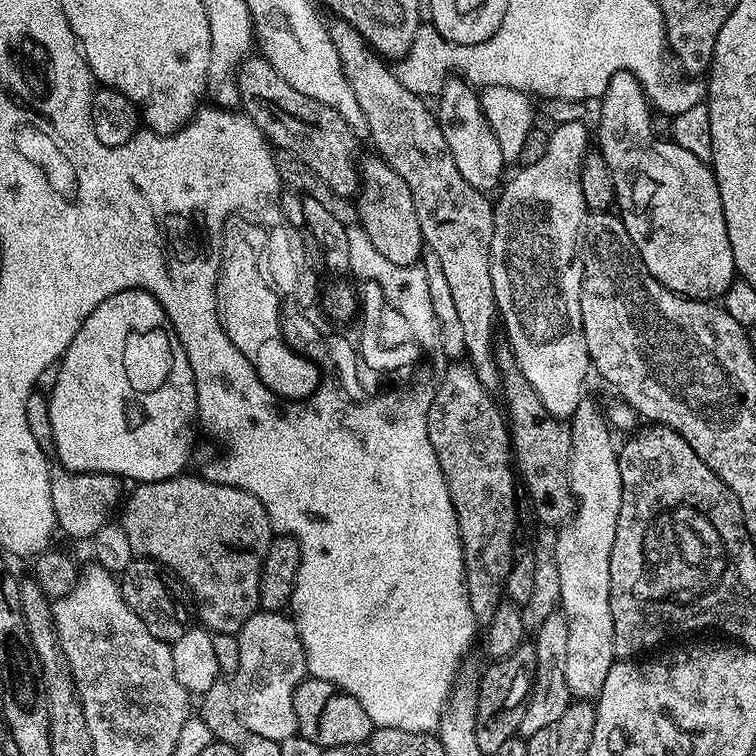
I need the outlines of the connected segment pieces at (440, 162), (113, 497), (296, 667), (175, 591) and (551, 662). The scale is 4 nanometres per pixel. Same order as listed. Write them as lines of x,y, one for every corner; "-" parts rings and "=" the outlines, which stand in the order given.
336,18
331,21
328,33
334,42
334,50
338,50
338,62
342,62
342,74
346,74
346,82
350,82
350,90
354,90
354,98
358,98
358,106
362,114
366,114
368,127
367,139
378,155
388,163
406,182
410,190
410,198
414,198
414,210
418,214
418,226
424,235
425,245
438,254
438,262
446,274
446,282
450,285
452,297
460,316
462,331
466,344
464,350
467,363
472,365
474,374
478,374
478,382
489,390
500,388
500,367
496,365
496,346
498,337
498,313
494,298
494,282
490,278
490,242
494,234
493,201
485,193
479,192
462,173
454,166
454,154
450,154
450,146
446,146
446,138
442,138
440,121
437,113
427,108
425,97
414,94
398,82
395,71
381,57
372,51
354,26
345,20
=
63,466
57,469
52,472
50,482
50,502
54,502
56,527
61,533
65,532
76,540
91,541
92,536
98,534
102,526
109,524
114,513
121,507
121,477
111,476
105,472
69,472
=
258,610
246,622
246,626
242,626
242,630
235,633
236,641
238,642
238,666
234,673
232,685
232,701
234,702
234,710
238,714
238,718
242,718
242,726
246,726
246,730
254,730
254,734
262,734
262,738
270,738
271,740
285,740
291,736
297,735
296,719
294,718
294,690
298,690
298,686
308,676
308,663
306,662
306,654
302,646
302,638
296,629
296,621
291,615
284,612
265,612
=
134,558
130,566
119,573
118,579
126,606
130,606
130,610
134,610
142,622
146,622
146,630
150,630
154,638
171,642
182,638
182,634
194,626
194,601
187,586
157,560
=
555,610
540,624
536,632
536,675
532,678
532,695
524,707
519,735
526,738
538,730
555,728
558,718
566,714
569,704
573,703
572,691
566,686
566,638
568,623
563,611

